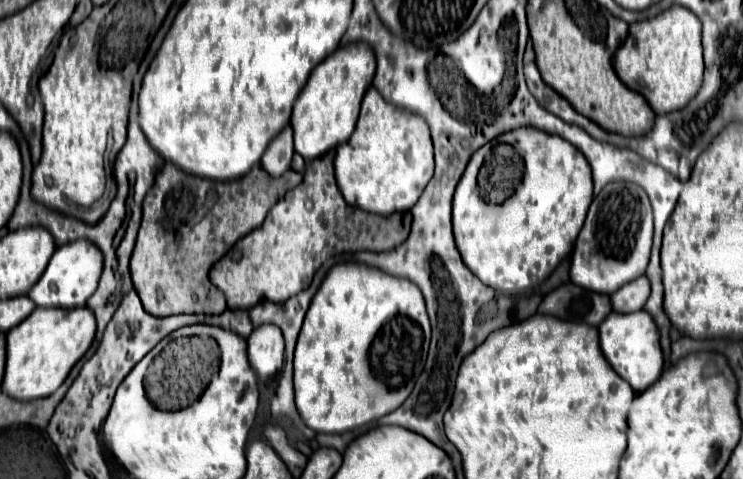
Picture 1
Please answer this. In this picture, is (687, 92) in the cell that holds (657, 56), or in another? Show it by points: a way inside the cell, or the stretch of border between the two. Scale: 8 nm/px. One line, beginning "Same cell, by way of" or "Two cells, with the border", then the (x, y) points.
Same cell, by way of (671, 75)

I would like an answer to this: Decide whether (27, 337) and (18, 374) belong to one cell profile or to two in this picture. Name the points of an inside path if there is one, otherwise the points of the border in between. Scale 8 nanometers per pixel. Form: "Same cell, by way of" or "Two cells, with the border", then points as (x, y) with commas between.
Same cell, by way of (18, 356)

